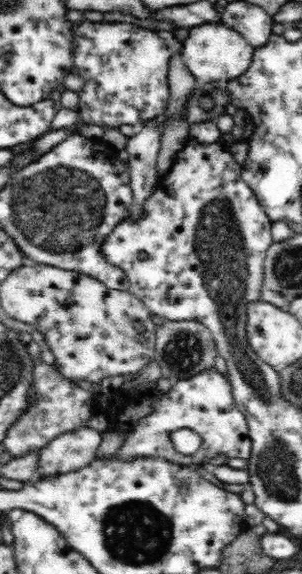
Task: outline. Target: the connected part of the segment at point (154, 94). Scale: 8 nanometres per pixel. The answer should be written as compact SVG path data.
M84 19L74 26L73 31L73 73L84 79L84 85L78 93L80 103L76 112L84 124L108 125L142 125L148 120L163 117L169 100L169 84L167 71L169 59L174 52L180 52L183 41L178 40L174 33L166 30L141 28L125 22L92 22Z

